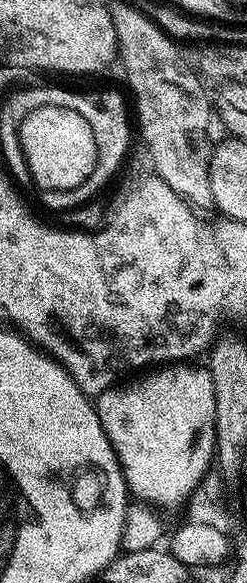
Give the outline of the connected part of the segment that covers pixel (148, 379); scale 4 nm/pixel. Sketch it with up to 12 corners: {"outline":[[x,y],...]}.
{"outline":[[173,362],[94,400],[129,493],[187,505],[216,455],[214,382]]}

